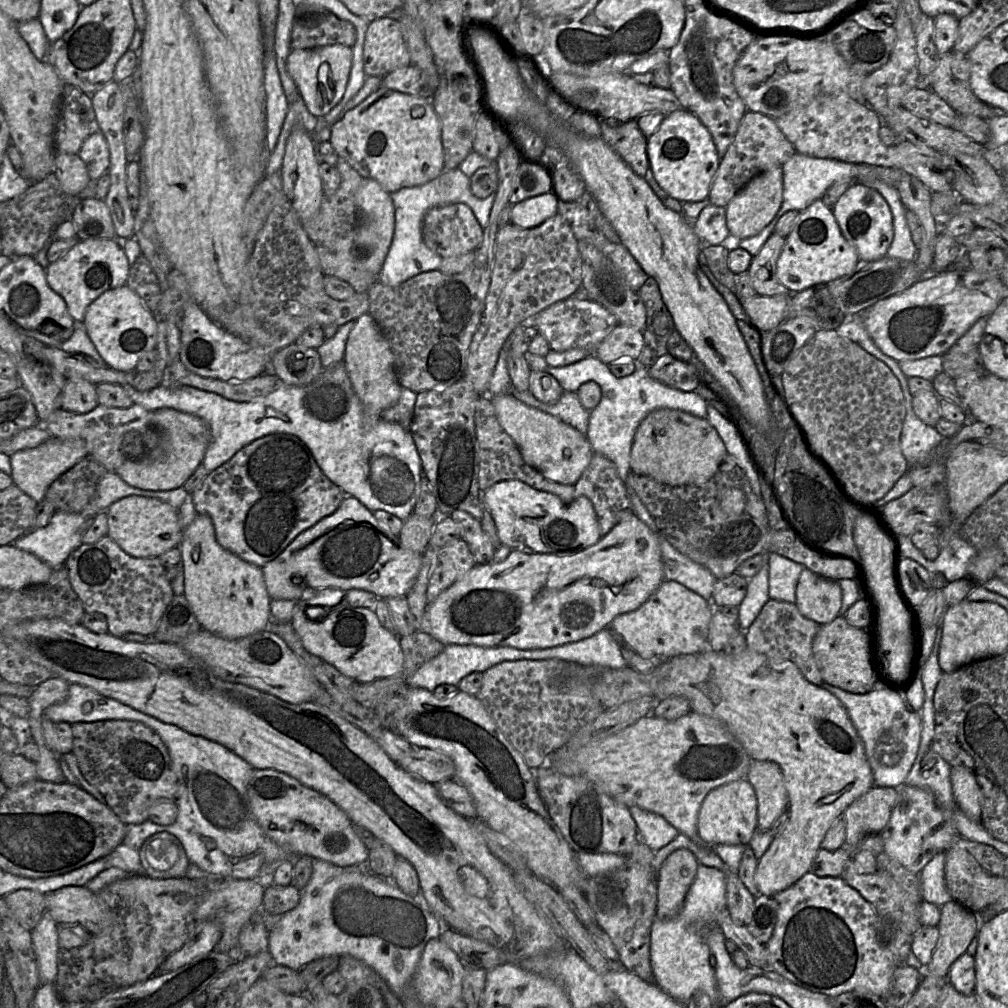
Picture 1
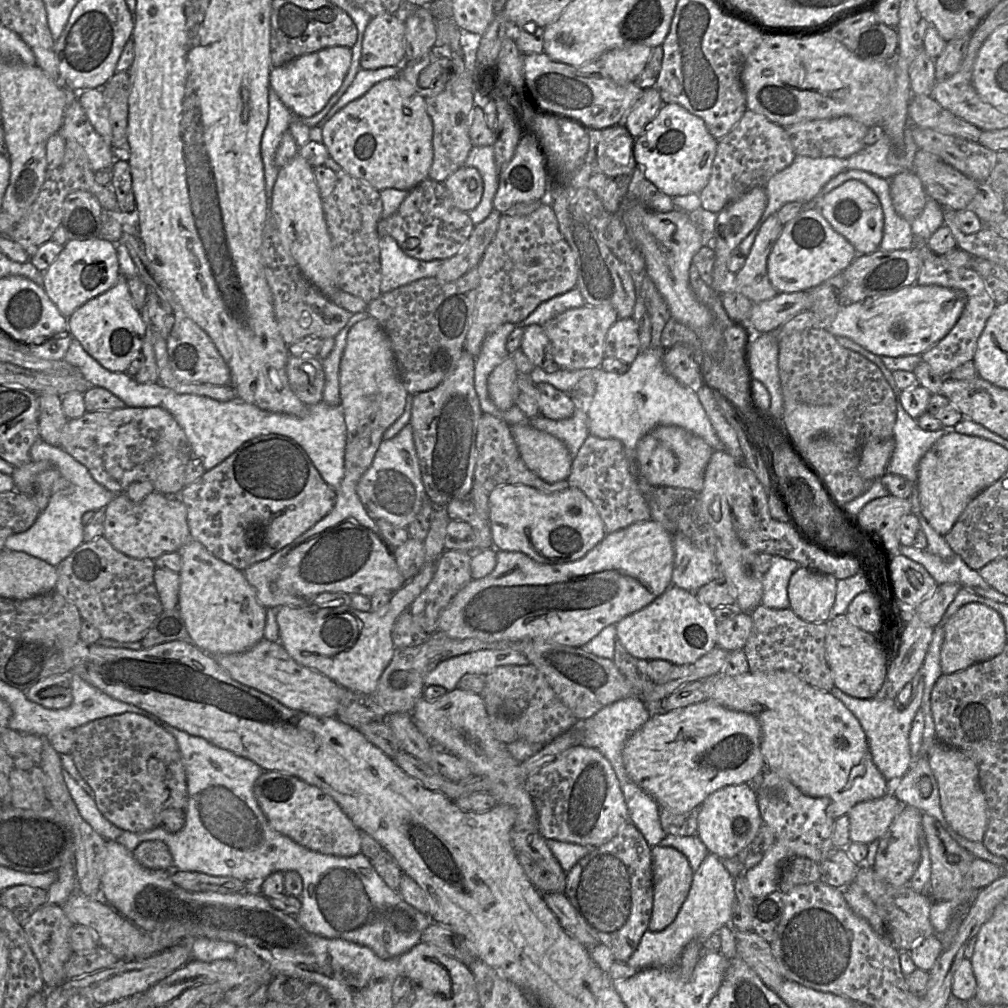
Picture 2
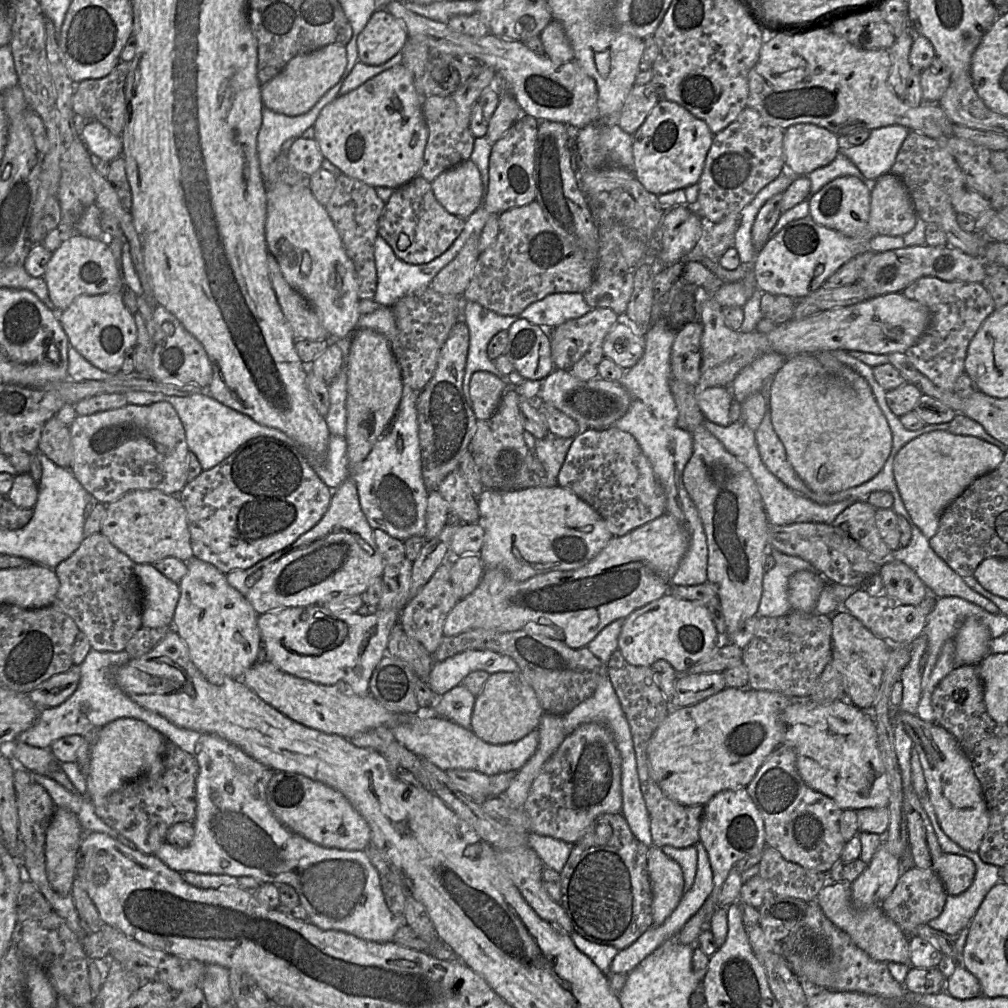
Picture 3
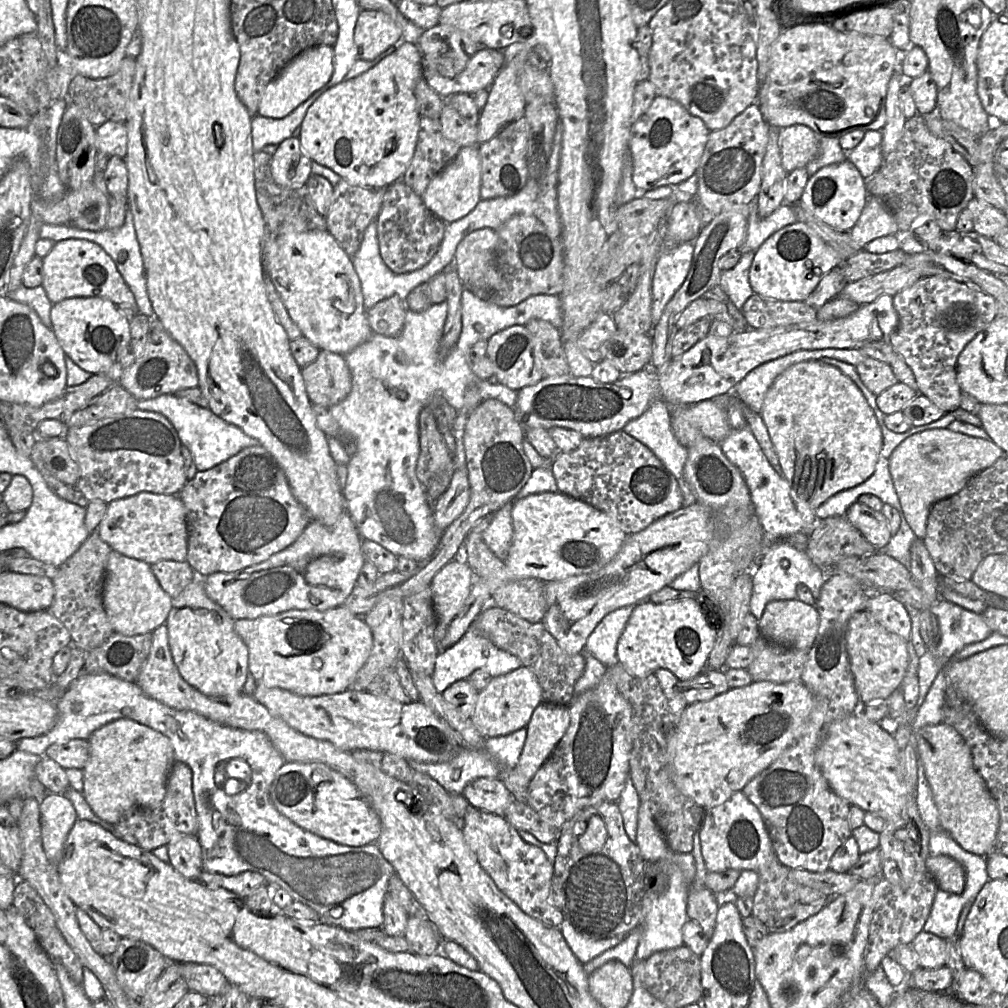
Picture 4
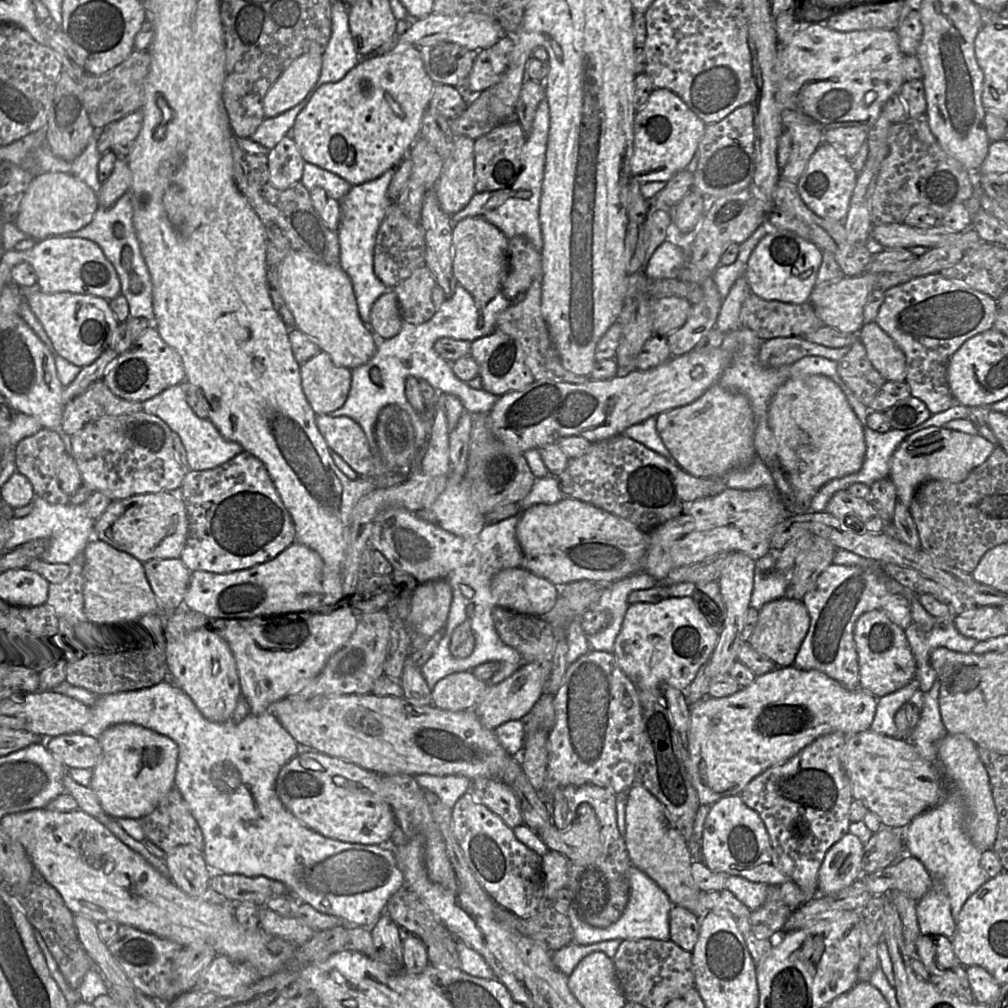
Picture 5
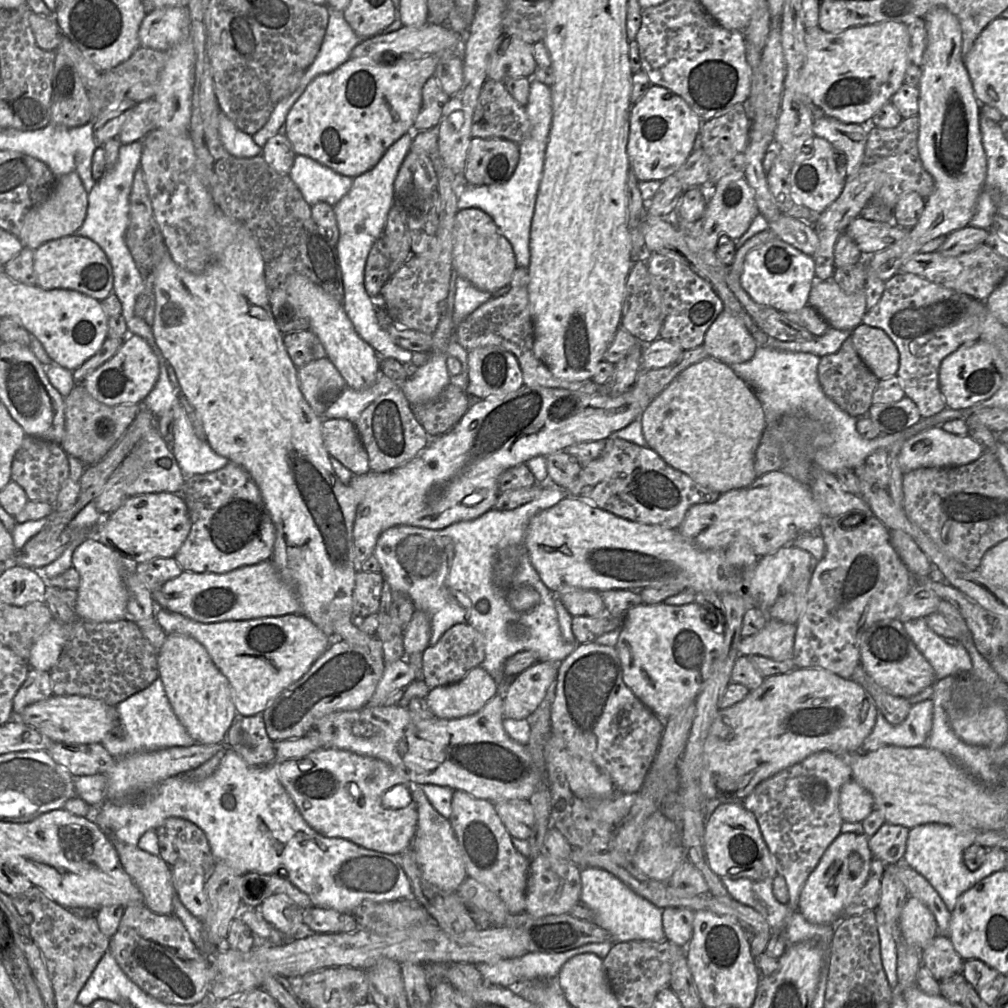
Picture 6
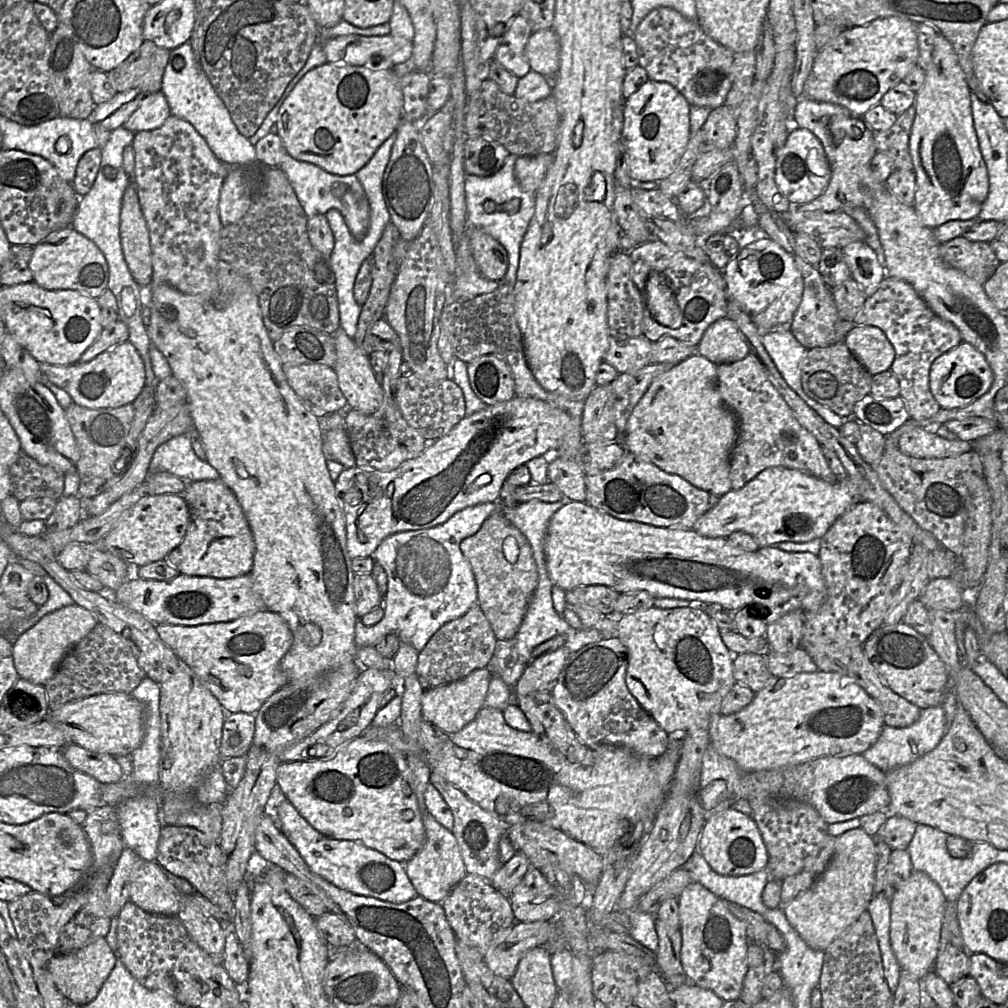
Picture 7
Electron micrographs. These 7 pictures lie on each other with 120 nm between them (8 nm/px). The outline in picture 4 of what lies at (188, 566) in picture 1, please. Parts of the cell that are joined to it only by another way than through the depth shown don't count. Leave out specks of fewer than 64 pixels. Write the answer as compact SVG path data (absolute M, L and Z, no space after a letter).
M195 573L195 579L175 598L165 625L173 661L181 677L193 688L213 699L232 699L242 693L249 675L248 648L234 629L235 620L211 600L204 587L204 577Z

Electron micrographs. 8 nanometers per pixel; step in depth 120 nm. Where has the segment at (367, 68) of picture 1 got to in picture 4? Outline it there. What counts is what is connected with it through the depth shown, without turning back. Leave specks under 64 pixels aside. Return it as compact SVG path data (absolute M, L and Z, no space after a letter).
M362 9L354 30L358 58L375 59L394 45L401 36L400 27L388 14L378 10Z

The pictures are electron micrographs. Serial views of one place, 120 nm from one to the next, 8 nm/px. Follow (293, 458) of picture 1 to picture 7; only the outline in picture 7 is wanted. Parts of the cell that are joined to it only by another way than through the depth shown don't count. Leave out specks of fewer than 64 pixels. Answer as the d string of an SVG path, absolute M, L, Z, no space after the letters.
M221 480L188 482L183 494L189 511L190 524L183 541L166 560L180 574L189 576L234 578L250 573L255 542L247 518L233 491Z

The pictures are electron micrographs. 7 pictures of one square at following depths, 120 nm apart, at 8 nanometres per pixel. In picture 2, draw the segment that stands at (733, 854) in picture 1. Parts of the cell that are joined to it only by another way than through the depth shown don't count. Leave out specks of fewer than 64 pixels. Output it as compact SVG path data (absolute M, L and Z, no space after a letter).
M709 853L695 871L687 898L675 920L662 931L647 930L626 964L638 969L670 968L679 962L684 947L690 941L702 941L704 946L711 935L731 922L735 904L734 879L724 867L723 861Z

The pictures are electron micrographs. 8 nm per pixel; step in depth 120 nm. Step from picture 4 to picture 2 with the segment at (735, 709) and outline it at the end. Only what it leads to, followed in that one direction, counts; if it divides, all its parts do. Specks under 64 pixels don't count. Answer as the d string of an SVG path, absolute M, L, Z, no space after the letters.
M708 698L685 707L650 715L625 742L622 759L630 779L648 793L659 807L682 814L698 809L718 789L741 783L753 784L758 780L765 769L760 743L761 730L753 715L729 709Z

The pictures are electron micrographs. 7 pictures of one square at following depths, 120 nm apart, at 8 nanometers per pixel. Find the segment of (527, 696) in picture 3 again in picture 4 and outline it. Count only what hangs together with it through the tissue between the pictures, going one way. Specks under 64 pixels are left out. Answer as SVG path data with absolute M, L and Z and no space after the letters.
M521 666L507 674L492 677L488 685L478 692L471 721L484 738L508 735L526 727L534 709L542 702L542 690L535 674Z

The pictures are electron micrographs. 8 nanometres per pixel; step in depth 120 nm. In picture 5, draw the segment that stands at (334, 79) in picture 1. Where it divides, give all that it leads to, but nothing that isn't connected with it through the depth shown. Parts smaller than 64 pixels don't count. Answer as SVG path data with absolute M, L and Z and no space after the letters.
M303 54L278 76L263 98L265 117L277 116L299 104L316 85L322 67L322 55Z

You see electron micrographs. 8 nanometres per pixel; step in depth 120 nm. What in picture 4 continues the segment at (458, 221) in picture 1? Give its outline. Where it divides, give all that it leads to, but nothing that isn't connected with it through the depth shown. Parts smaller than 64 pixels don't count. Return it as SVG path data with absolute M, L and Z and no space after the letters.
M401 180L386 188L376 222L381 257L397 274L411 272L426 265L437 253L446 228L446 222L433 214L425 206L423 198Z

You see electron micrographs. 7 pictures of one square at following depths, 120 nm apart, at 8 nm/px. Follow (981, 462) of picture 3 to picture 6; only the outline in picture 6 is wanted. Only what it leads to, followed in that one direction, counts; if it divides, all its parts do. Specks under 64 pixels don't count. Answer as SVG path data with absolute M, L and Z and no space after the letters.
M941 426L930 427L908 438L900 451L899 466L902 473L924 467L952 467L971 463L978 459L984 448L972 437L946 432Z

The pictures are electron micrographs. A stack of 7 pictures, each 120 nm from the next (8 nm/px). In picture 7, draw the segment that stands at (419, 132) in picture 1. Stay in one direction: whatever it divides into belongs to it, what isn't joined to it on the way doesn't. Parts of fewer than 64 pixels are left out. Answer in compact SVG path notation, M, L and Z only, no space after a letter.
M325 63L308 71L283 101L275 122L286 153L313 163L335 175L351 175L364 167L403 118L401 78L393 69L372 70L364 66Z

